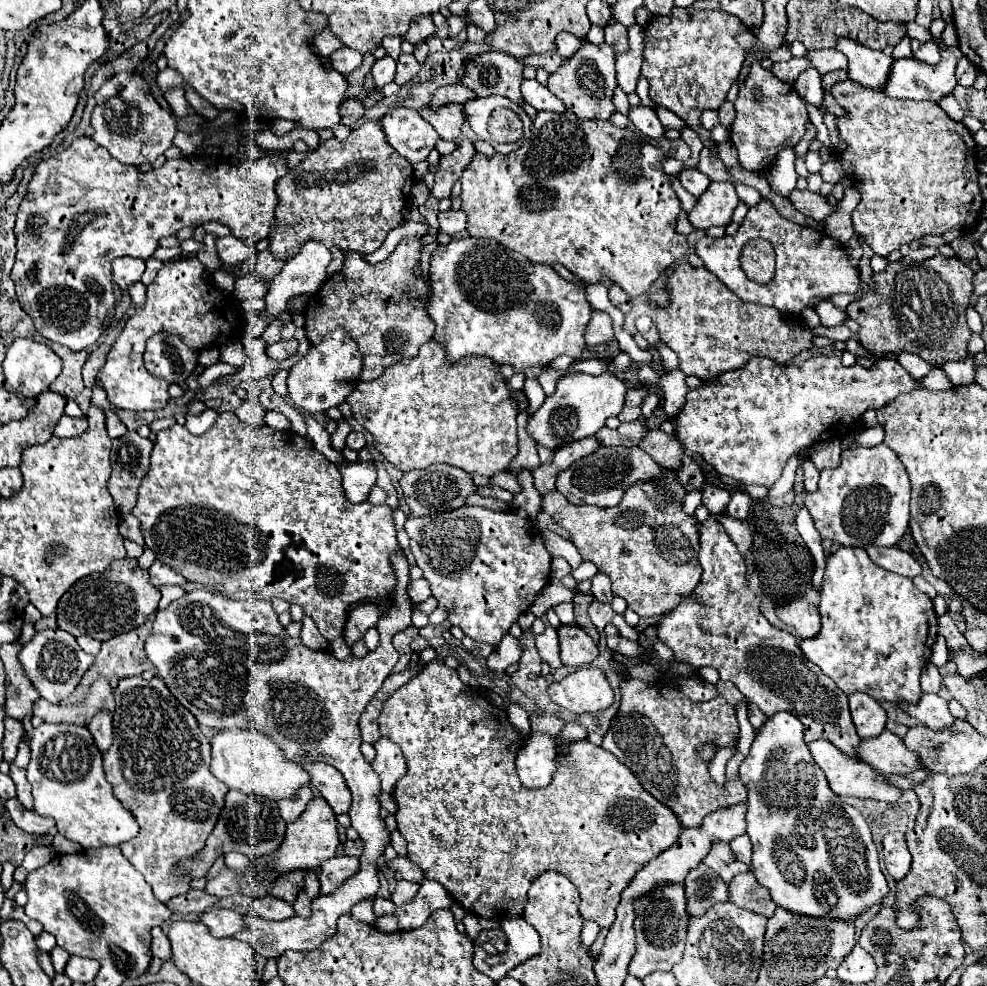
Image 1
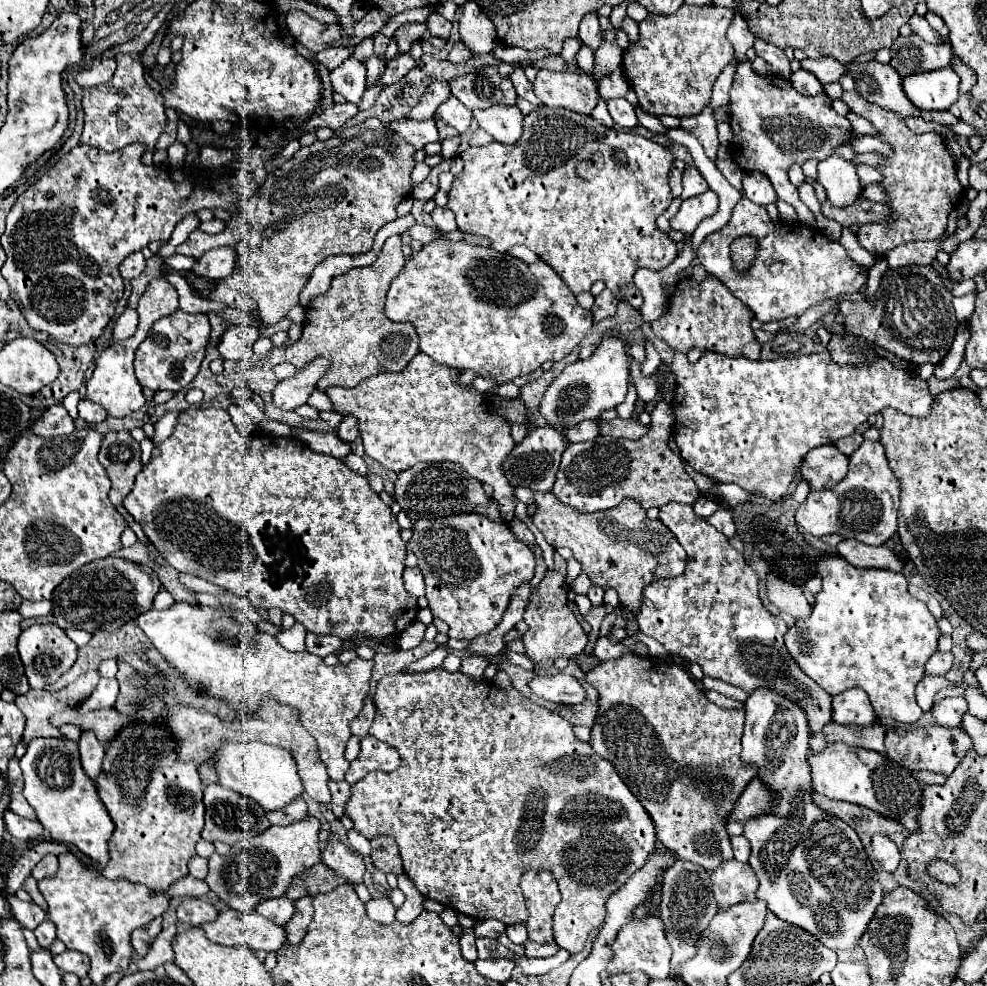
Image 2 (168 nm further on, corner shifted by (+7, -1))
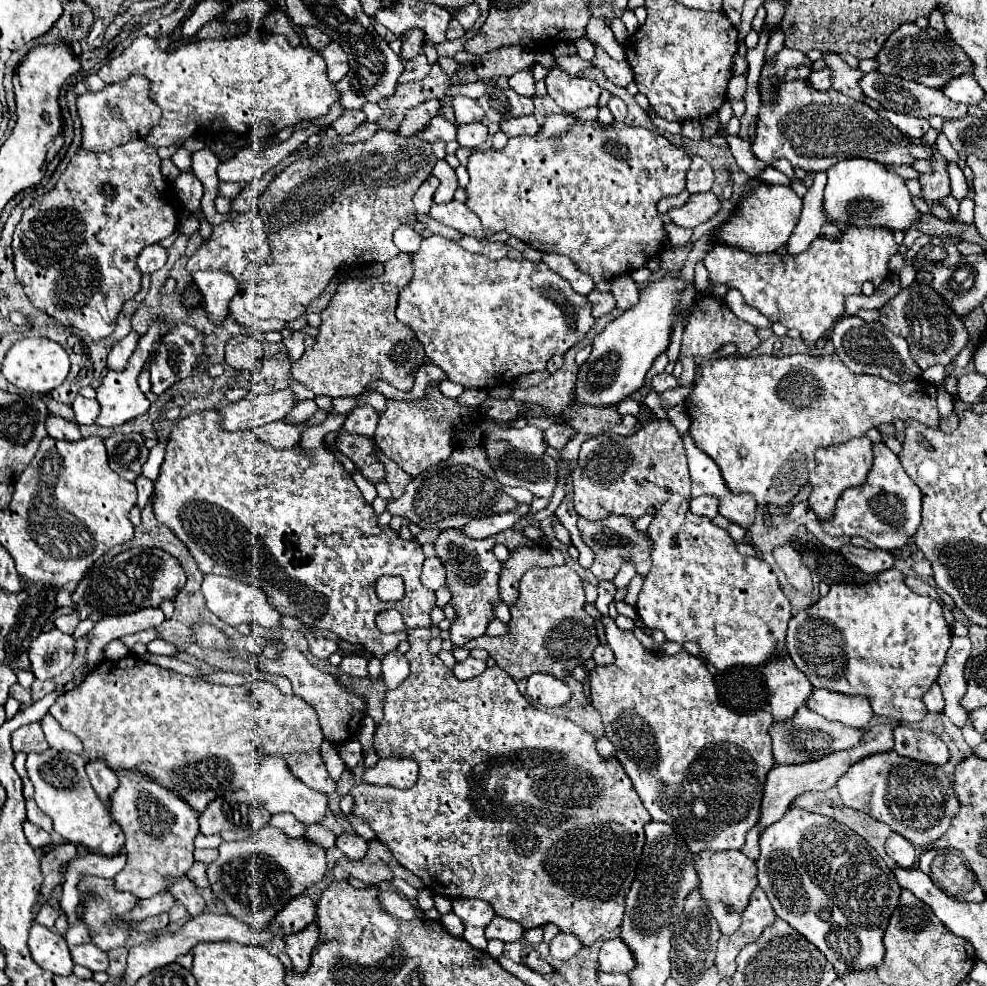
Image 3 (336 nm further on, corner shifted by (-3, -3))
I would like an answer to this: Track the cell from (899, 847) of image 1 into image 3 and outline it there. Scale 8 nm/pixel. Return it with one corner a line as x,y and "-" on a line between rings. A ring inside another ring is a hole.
894,833
888,841
886,841
886,853
896,861
898,867
902,869
910,869
916,861
916,853
914,853
914,847
908,839
904,839
902,835

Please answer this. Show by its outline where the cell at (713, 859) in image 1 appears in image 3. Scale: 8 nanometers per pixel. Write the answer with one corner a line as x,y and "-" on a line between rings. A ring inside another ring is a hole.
600,617
604,629
606,629
606,641
612,647
616,661
606,667
594,667
590,671
590,701
596,707
596,711
602,715
604,723
604,735
614,743
616,747
616,759
622,763
626,775
630,777
636,793
640,795
644,807
648,809
652,821
658,823
668,823
672,825
686,841
690,847
692,855
698,855
702,851
728,851
728,849
742,849
746,833
756,825
756,819
760,815
760,799
766,783
768,771
774,767
774,757
772,757
772,741
768,735
768,729
772,725
772,717
768,715
768,691
764,687
764,677
760,669
752,667
734,667
732,671
712,675
702,661
698,661
694,655
680,651
676,655
664,655
664,653
654,653
648,651
640,645
640,641
634,637
632,631
622,631
616,627
614,619
610,617

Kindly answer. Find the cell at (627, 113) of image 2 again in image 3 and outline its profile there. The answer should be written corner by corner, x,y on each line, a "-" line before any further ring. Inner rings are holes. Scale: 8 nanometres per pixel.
612,97
610,103
608,103
608,107
610,107
610,111
612,111
612,115
614,115
616,121
626,121
628,107
626,107
626,103
620,97

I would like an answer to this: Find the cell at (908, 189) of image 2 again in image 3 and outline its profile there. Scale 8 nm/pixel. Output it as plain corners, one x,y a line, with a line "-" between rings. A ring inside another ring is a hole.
936,143
928,145
926,149
932,151
932,157
928,159
932,165
932,171
918,175
924,199
934,217
938,217
940,221
954,221
952,213
942,205
942,201
950,195
950,177
948,177
948,169
946,169
948,161
940,155

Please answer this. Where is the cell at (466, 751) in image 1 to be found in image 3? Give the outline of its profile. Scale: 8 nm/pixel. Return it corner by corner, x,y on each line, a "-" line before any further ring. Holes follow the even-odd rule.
416,629
408,633
410,649
406,653
406,659
410,661
412,667
410,675
396,689
386,691
384,719
376,727
376,735
374,735
374,749
380,757
388,757
388,755
408,757
420,765
418,781
412,785
412,789
396,789
388,785
364,785
364,789
350,789
350,795
354,797
354,815
360,821
366,821
370,829
376,833
378,841
390,847
398,863
408,871
412,871
414,875
418,875
426,885
426,889
430,889
434,895
442,895
450,899
456,897
482,899
494,907
494,913
498,917
512,919
520,923
524,929
542,927
544,923
554,923
562,933
576,935
584,947
594,945
602,935
622,925
624,897
636,877
636,867
640,863
646,845
644,827
650,821
646,807
642,805
638,793
634,791
620,763
614,757
608,759
600,757
600,753
596,751
594,737
588,735
588,731
584,731
582,727
574,725
568,719
548,715
536,709
534,705
530,705
518,691
516,683
500,667
486,669
480,677
472,681
460,681
452,673
452,669
428,669
434,663
434,657
428,651
428,641
430,641
430,629

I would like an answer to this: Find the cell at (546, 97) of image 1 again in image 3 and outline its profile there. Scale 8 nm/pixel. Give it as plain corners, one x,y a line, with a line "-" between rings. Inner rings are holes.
530,69
526,71
518,71
516,75
510,77
510,87
520,93
520,95
526,95
526,97
534,97
534,75

